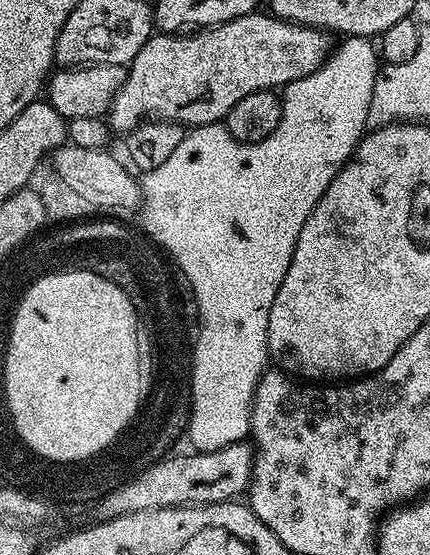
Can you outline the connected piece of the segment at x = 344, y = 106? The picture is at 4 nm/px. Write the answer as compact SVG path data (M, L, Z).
M348 35L341 40L342 44L335 46L327 55L326 60L308 77L300 77L287 83L282 99L282 120L280 125L264 141L259 143L241 143L233 139L228 129L221 123L209 123L203 127L191 127L186 132L184 141L168 156L168 161L156 169L145 172L140 179L140 208L142 207L142 223L145 234L160 241L165 248L174 251L176 261L182 262L185 271L190 271L192 286L198 287L198 304L202 310L202 319L206 319L206 331L202 331L198 342L198 370L191 371L192 395L190 397L190 425L188 440L195 452L215 451L224 449L233 443L243 442L250 433L250 410L254 404L256 385L262 372L267 370L268 356L268 313L272 309L272 301L276 301L276 289L284 281L284 273L288 273L288 265L292 261L292 253L296 249L296 241L300 237L300 229L304 229L304 221L316 209L316 201L324 197L324 189L340 173L340 169L354 155L358 142L362 140L368 128L368 107L372 105L372 87L380 68L380 51L373 38L364 35Z

